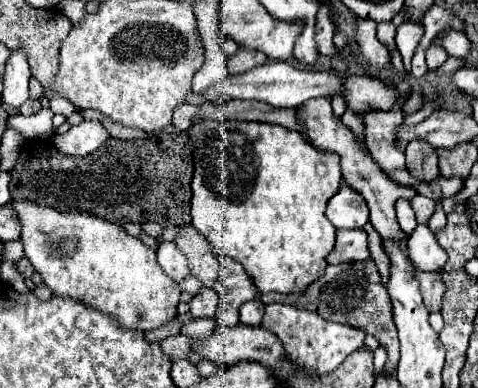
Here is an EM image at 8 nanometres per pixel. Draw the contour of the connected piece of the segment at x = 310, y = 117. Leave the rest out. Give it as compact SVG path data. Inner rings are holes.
M312 98L308 102L304 102L298 110L296 110L296 120L302 124L302 136L306 142L310 142L314 148L318 148L320 152L334 152L340 156L340 168L342 168L342 178L346 180L348 186L352 186L356 192L360 192L370 208L370 222L372 226L380 232L382 238L398 238L402 240L404 246L404 254L408 254L406 248L406 238L404 234L398 230L398 222L396 222L396 200L398 198L408 198L412 200L412 196L416 196L416 192L412 188L400 186L394 180L390 180L384 170L374 162L374 158L370 156L368 150L364 150L358 142L358 136L340 120L334 116L332 106L330 106L330 98Z

